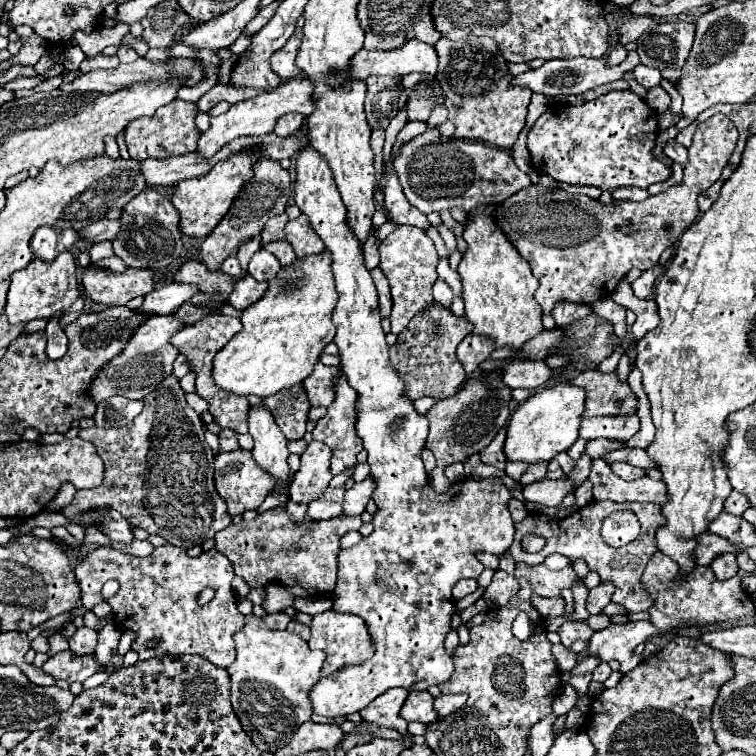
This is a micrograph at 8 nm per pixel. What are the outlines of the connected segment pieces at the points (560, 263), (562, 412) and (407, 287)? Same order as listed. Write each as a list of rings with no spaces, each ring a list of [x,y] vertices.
[[[723,114],[701,122],[689,148],[683,182],[639,204],[613,200],[605,206],[595,198],[569,194],[561,188],[543,188],[541,184],[531,184],[499,204],[495,224],[529,262],[533,276],[539,278],[541,290],[535,292],[535,300],[543,314],[551,314],[559,302],[593,304],[611,296],[631,268],[653,268],[661,252],[697,220],[697,196],[719,180],[737,146],[737,136],[737,128]]]
[[[561,380],[541,392],[533,394],[527,402],[519,404],[513,412],[509,426],[507,426],[507,440],[505,440],[505,456],[509,460],[523,460],[523,462],[549,462],[555,454],[569,450],[579,432],[581,414],[585,410],[585,388],[571,384],[569,380]]]
[[[403,224],[395,232],[391,232],[379,246],[379,252],[381,252],[379,268],[385,272],[391,284],[391,296],[393,296],[393,312],[389,316],[391,332],[399,334],[409,324],[409,320],[429,304],[429,300],[434,300],[431,288],[433,288],[433,282],[437,280],[435,266],[439,256],[437,256],[433,240],[421,228],[409,226],[409,224]]]

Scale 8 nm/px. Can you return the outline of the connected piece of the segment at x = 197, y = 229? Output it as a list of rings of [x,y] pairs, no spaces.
[[[243,148],[241,152],[233,152],[233,156],[217,162],[205,176],[179,182],[171,194],[171,202],[181,214],[181,232],[193,238],[207,236],[213,226],[217,226],[217,222],[229,212],[229,206],[237,198],[243,184],[253,178],[253,166],[261,158],[263,154],[259,148]]]

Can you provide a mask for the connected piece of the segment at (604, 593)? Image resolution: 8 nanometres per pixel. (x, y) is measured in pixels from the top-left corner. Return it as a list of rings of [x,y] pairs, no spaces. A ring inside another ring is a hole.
[[[599,584],[597,588],[589,590],[587,612],[589,614],[601,614],[603,608],[611,602],[611,594],[613,594],[613,586],[609,586],[609,584]]]

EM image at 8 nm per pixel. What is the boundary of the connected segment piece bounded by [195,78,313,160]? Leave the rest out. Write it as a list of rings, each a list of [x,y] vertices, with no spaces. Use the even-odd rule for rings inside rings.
[[[293,78],[293,80],[285,80],[273,92],[265,92],[265,94],[255,96],[251,100],[243,100],[243,102],[233,104],[231,110],[227,110],[225,114],[221,114],[217,118],[211,118],[211,128],[205,134],[201,134],[195,154],[199,154],[205,160],[211,160],[227,142],[239,138],[239,136],[265,136],[265,134],[271,134],[277,120],[283,114],[299,112],[303,116],[309,116],[311,110],[313,110],[311,92],[313,92],[313,86],[309,86],[309,82],[305,82],[305,78]]]

